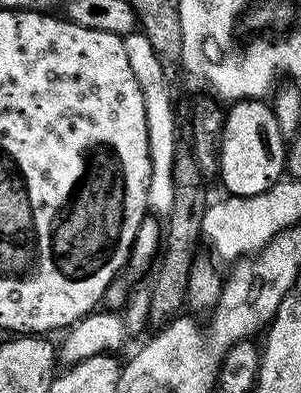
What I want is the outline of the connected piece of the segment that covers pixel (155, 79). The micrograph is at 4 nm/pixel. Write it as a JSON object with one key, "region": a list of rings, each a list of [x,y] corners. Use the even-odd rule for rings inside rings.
{"region":[[[137,31],[124,38],[124,46],[126,47],[126,55],[130,55],[130,67],[134,67],[134,75],[142,87],[146,103],[146,123],[148,124],[148,142],[150,143],[150,159],[152,160],[148,208],[153,214],[166,215],[174,203],[172,163],[178,152],[176,117],[172,114],[172,101],[168,98],[169,86],[164,80],[164,69],[158,63],[148,38],[144,36],[143,32]]]}

